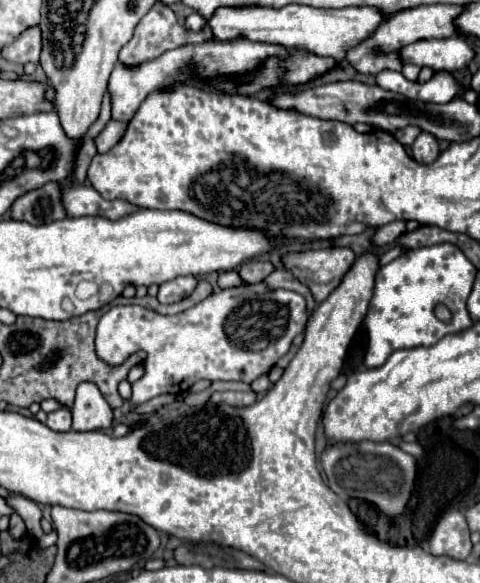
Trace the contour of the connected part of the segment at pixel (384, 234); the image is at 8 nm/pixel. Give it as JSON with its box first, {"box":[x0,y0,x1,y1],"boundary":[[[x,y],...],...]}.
{"box":[374,220,406,244],"boundary":[[[396,220],[396,222],[390,222],[390,224],[386,224],[386,226],[376,230],[374,242],[376,244],[390,244],[390,242],[394,242],[394,238],[398,238],[404,232],[406,232],[406,222],[404,220]]]}

